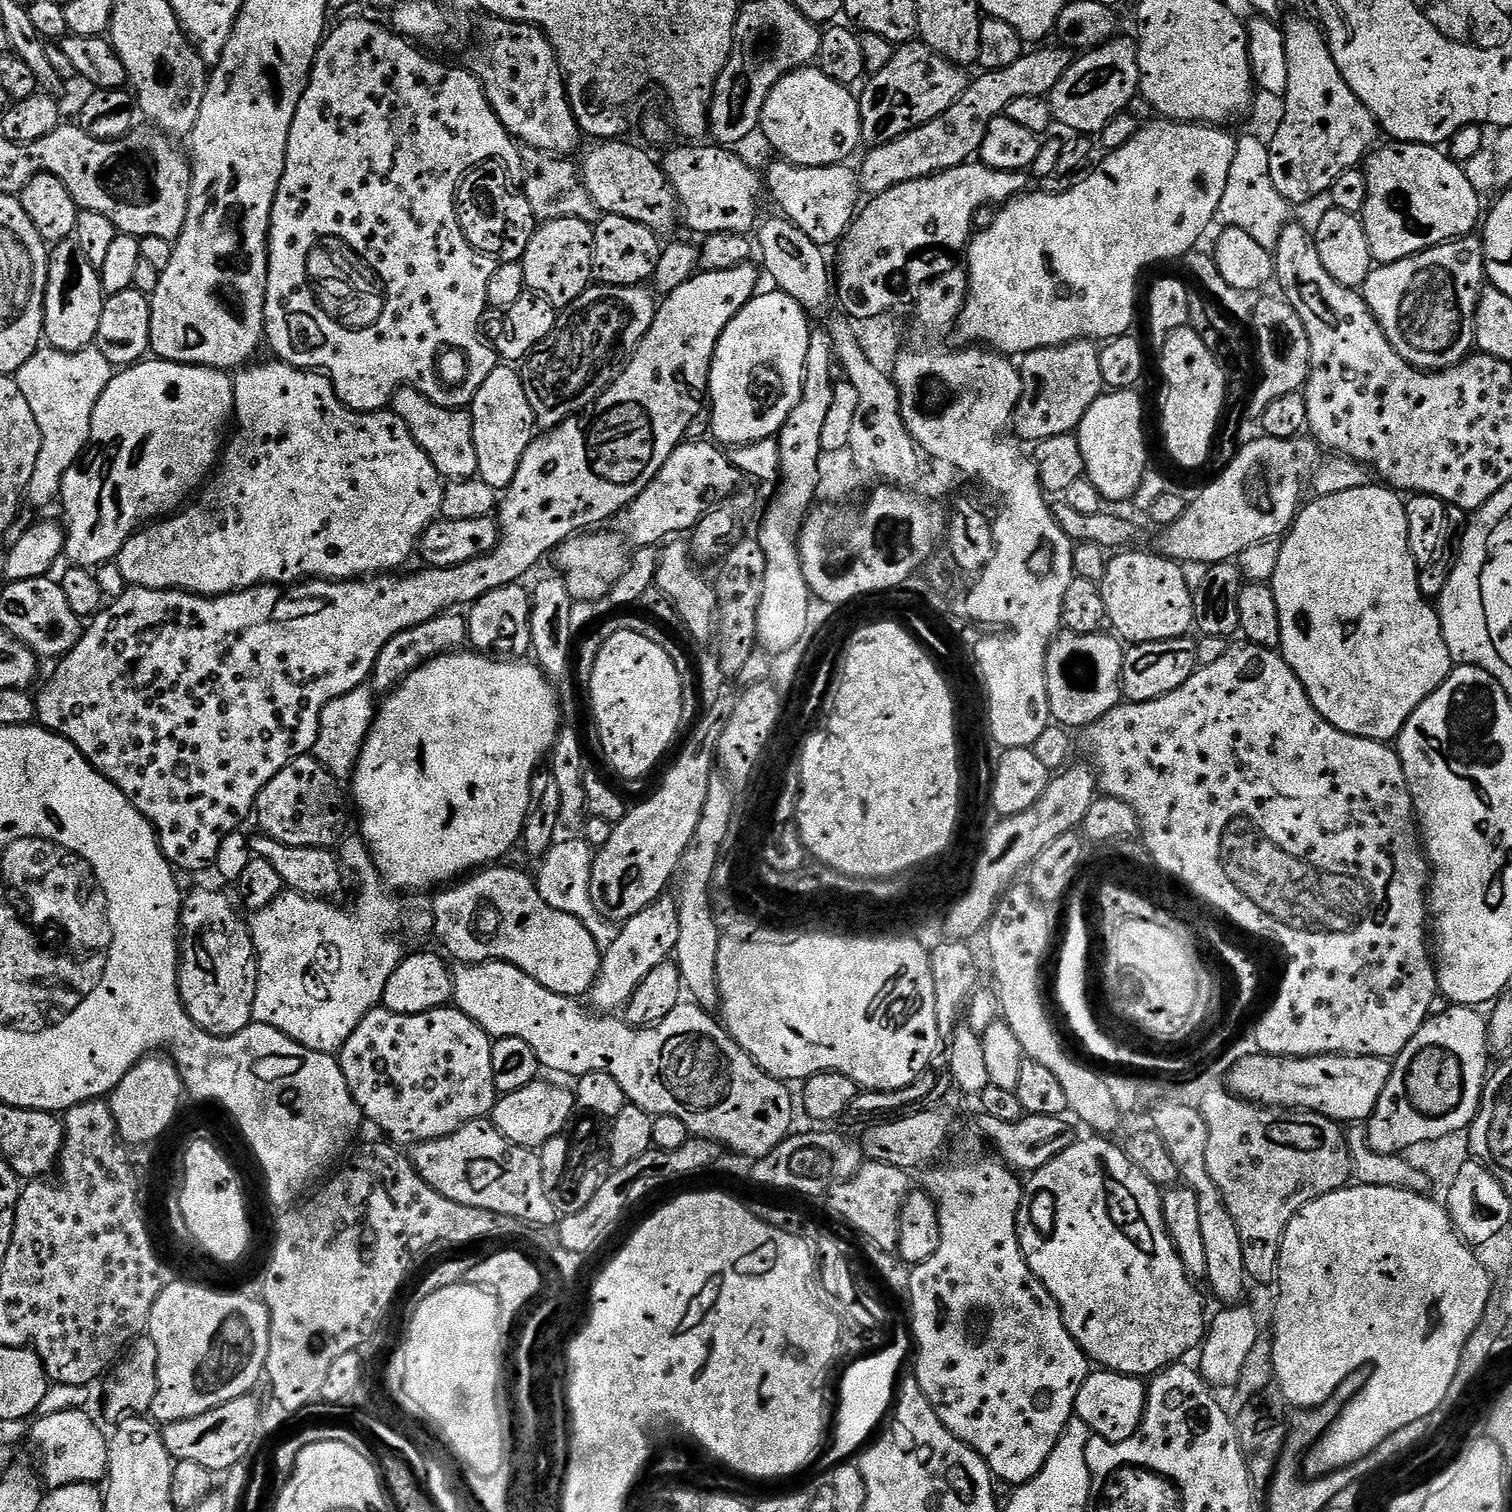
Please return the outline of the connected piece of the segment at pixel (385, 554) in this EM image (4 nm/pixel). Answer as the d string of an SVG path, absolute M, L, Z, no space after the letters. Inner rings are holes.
M275 362L276 364L256 363L249 363L235 373L232 381L234 406L236 407L234 431L218 461L218 471L207 481L206 487L199 493L200 501L197 504L189 503L187 507L177 511L171 518L149 523L133 532L132 537L122 546L122 550L116 556L114 562L118 566L118 570L122 570L125 585L134 588L195 592L197 596L225 596L231 592L241 592L244 588L253 588L263 583L287 586L309 578L354 580L377 574L392 574L403 569L400 567L411 558L412 552L414 556L420 536L440 516L445 481L442 479L440 471L434 466L434 462L430 462L430 458L421 450L418 442L414 442L414 438L401 416L397 416L391 410L379 412L350 410L338 398L332 381L328 379L327 375L295 368L294 365L283 362Z

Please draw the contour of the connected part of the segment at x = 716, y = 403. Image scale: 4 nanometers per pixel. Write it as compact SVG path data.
M761 291L752 297L752 301L729 322L726 330L722 330L722 338L718 338L712 355L706 396L710 404L712 400L712 432L724 446L759 444L762 440L779 437L782 426L790 414L794 414L794 406L798 406L802 398L806 350L813 333L813 329L808 328L810 316L785 292L771 291Z

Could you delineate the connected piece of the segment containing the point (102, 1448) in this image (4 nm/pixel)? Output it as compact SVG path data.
M48 1412L37 1424L30 1428L30 1440L36 1443L40 1451L39 1475L49 1489L61 1488L67 1484L96 1484L103 1481L107 1475L107 1435L100 1433L100 1428L84 1412Z

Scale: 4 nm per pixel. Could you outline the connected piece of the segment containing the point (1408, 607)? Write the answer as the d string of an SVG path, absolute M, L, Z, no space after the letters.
M1369 486L1358 490L1342 490L1342 494L1330 494L1329 496L1316 496L1313 504L1305 503L1301 507L1296 521L1288 529L1283 537L1284 545L1280 553L1274 556L1276 569L1270 581L1270 587L1274 594L1274 602L1278 602L1278 622L1282 626L1280 635L1280 647L1278 649L1284 661L1294 670L1298 682L1306 690L1310 702L1326 718L1326 722L1333 724L1338 730L1342 730L1351 736L1361 736L1367 740L1392 742L1400 735L1405 722L1446 682L1446 678L1452 673L1454 661L1450 650L1446 646L1446 638L1442 634L1440 625L1440 613L1432 608L1429 601L1420 589L1420 569L1417 568L1414 558L1410 554L1410 542L1408 541L1408 527L1406 526L1405 501L1393 489L1387 486Z

